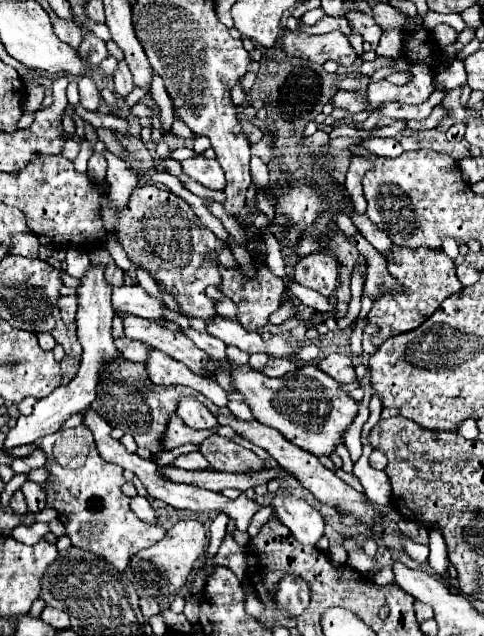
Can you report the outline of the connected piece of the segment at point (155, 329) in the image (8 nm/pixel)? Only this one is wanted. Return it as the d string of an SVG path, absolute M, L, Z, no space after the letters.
M124 314L124 334L130 340L144 342L152 348L162 350L170 358L184 362L190 370L194 370L200 376L208 376L208 378L212 376L208 370L210 358L204 354L204 350L194 346L194 342L182 332L172 332L156 322L132 314Z

